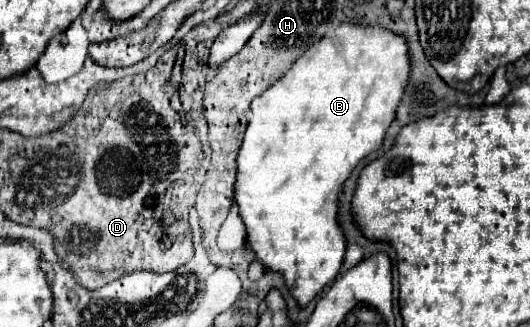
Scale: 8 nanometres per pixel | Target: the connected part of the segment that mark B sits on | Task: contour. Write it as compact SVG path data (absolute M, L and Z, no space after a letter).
M338 24L336 30L330 36L322 36L318 42L314 42L294 64L292 68L280 78L276 80L266 92L262 92L260 96L256 96L252 100L252 108L250 108L250 124L246 128L246 136L238 154L238 178L236 178L236 186L234 186L234 200L238 204L242 222L246 224L246 232L248 232L248 244L256 254L256 260L260 260L266 268L280 272L286 278L286 284L292 292L292 296L298 300L300 306L306 306L320 290L324 290L328 284L332 284L332 280L338 276L342 262L344 262L344 252L346 252L346 238L342 232L342 226L338 222L338 194L342 192L344 182L350 178L354 166L366 158L368 154L376 152L382 148L384 136L390 128L390 124L396 118L396 110L398 104L406 92L406 86L410 82L410 74L412 74L412 62L408 56L408 44L406 38L402 34L394 34L392 30L384 28L384 26L364 26L364 24Z

